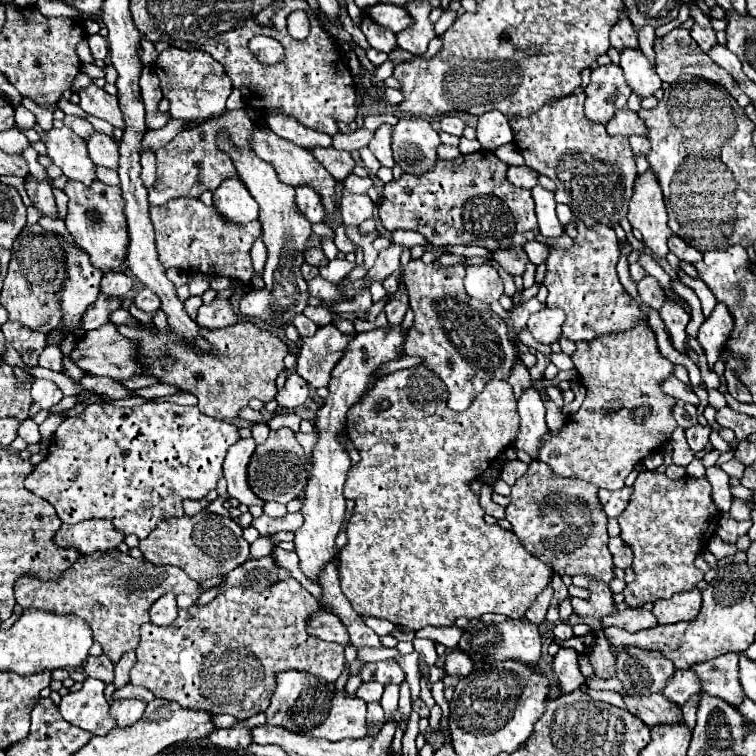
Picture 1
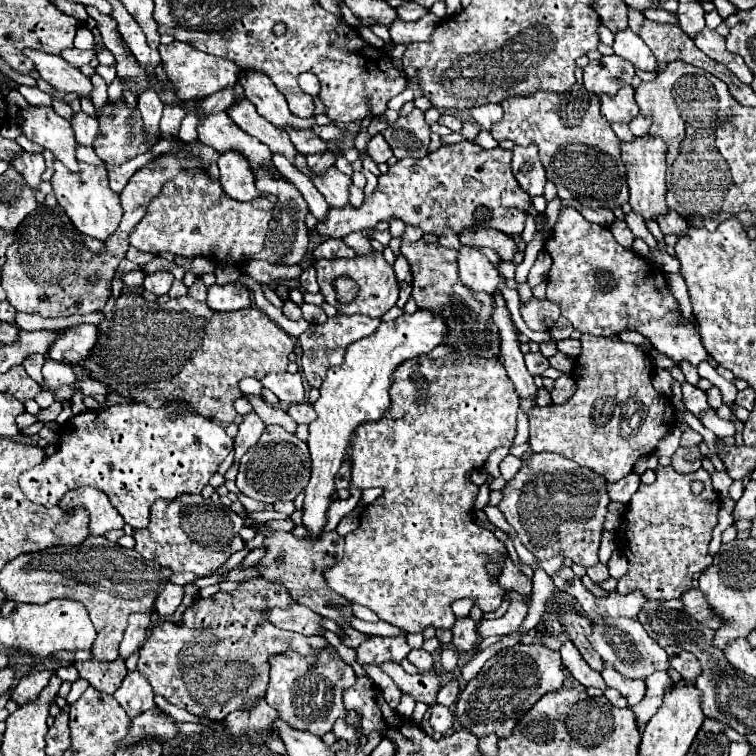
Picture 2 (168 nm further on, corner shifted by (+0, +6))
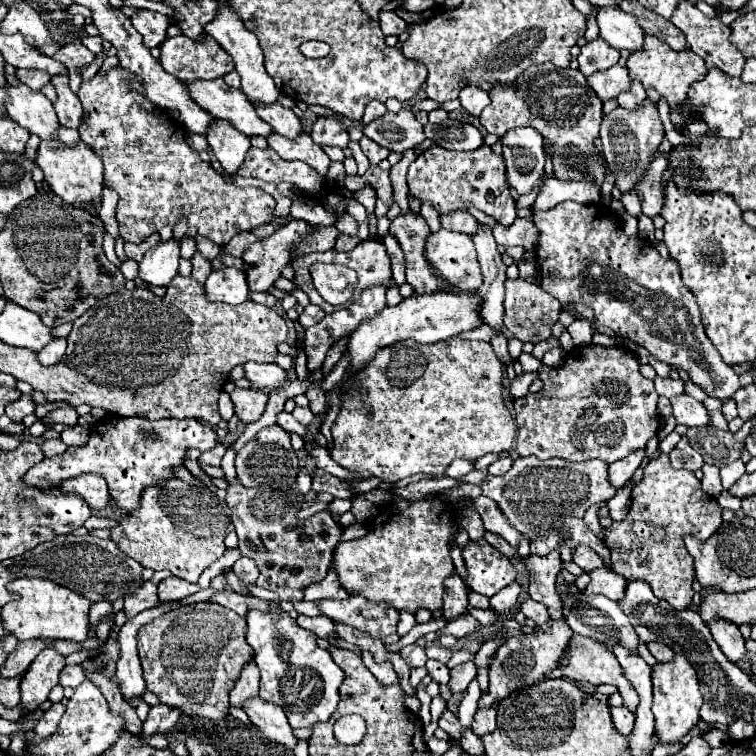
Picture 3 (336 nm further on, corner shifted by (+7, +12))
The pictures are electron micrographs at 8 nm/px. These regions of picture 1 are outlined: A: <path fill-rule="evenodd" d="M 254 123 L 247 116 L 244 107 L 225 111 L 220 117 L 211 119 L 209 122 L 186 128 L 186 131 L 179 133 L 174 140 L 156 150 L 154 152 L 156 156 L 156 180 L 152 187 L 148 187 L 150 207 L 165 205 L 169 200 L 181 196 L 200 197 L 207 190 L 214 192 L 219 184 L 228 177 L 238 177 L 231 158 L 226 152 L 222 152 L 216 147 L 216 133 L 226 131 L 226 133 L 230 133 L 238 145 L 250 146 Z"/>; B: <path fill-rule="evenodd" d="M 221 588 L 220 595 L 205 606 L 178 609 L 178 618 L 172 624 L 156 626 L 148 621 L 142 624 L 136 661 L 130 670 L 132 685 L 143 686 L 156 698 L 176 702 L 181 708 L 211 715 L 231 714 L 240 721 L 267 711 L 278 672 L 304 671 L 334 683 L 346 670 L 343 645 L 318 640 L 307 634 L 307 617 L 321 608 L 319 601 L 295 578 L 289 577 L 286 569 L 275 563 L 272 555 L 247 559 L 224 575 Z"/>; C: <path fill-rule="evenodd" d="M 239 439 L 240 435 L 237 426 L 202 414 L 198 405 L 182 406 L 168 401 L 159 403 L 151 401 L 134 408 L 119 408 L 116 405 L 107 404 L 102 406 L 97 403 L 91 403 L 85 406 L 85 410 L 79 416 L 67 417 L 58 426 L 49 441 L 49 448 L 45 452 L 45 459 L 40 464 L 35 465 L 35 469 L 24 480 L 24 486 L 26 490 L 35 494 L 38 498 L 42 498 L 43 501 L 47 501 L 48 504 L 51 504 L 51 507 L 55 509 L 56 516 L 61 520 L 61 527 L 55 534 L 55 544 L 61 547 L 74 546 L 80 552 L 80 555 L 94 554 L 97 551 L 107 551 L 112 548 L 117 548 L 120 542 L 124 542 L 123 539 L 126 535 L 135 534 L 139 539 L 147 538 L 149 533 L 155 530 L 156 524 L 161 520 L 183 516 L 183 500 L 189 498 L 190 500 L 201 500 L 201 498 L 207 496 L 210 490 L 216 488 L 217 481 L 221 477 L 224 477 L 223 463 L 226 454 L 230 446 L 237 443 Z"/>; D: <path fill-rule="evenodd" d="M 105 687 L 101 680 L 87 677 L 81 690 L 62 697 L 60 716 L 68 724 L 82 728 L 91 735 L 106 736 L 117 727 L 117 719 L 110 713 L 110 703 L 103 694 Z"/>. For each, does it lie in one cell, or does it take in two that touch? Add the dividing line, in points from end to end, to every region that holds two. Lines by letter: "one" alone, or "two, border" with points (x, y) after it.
A: one
B: two, border (289, 577), (275, 581), (261, 591), (238, 586), (223, 590)
C: two, border (61, 523), (76, 523), (83, 519), (105, 517), (110, 519), (125, 535)
D: one

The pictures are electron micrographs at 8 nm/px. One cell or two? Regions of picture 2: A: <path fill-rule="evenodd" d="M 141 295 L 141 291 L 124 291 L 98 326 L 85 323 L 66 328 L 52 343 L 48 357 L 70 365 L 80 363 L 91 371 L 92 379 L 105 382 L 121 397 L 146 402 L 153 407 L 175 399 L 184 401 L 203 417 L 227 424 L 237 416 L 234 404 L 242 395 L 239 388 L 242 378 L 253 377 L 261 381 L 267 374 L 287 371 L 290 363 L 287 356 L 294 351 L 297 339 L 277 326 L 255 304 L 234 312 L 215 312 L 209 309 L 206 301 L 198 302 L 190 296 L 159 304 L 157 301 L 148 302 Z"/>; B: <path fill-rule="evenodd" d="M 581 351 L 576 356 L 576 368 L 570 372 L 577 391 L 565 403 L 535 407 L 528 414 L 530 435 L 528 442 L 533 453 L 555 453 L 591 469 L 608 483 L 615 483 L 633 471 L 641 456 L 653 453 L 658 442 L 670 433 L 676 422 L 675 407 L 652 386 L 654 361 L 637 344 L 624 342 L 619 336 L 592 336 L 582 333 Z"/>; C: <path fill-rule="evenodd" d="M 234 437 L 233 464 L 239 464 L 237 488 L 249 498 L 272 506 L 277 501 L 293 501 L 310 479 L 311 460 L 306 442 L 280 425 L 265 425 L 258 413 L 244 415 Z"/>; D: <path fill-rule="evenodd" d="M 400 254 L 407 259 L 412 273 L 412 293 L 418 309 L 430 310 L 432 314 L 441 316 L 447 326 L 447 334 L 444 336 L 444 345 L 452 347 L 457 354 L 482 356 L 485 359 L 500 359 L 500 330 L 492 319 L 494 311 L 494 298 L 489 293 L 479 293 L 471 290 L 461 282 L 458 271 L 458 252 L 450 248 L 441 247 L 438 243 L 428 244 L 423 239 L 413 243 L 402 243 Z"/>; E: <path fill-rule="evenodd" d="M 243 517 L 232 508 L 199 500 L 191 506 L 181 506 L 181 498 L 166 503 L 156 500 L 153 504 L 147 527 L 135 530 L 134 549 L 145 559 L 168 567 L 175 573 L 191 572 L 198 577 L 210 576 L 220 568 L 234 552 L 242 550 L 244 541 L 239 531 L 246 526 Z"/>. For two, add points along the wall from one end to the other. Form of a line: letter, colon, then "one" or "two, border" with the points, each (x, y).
A: two, border (98, 326), (98, 340), (91, 348), (87, 357), (79, 362)
B: one
C: two, border (266, 425), (256, 442), (240, 458), (239, 463)
D: one
E: one

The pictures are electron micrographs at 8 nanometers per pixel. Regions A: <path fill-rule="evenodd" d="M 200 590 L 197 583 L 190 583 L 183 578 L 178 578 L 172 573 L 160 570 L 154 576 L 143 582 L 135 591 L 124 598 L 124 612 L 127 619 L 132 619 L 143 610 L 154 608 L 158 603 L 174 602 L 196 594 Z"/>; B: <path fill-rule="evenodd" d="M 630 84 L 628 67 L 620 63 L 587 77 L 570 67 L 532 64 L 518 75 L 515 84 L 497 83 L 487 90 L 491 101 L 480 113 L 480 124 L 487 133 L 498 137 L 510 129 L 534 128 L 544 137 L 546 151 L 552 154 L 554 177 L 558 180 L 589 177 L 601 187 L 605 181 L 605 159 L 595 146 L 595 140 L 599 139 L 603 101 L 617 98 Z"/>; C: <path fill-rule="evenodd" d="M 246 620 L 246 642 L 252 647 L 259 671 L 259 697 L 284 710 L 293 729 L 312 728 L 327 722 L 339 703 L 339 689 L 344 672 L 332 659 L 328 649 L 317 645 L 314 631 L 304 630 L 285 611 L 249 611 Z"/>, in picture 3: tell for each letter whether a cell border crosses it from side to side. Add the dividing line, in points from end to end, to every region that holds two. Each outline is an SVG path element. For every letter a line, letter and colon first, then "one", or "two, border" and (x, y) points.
A: two, border (173, 575), (165, 577), (157, 585), (156, 598), (158, 602)
B: two, border (587, 77), (588, 85), (602, 101)
C: one

